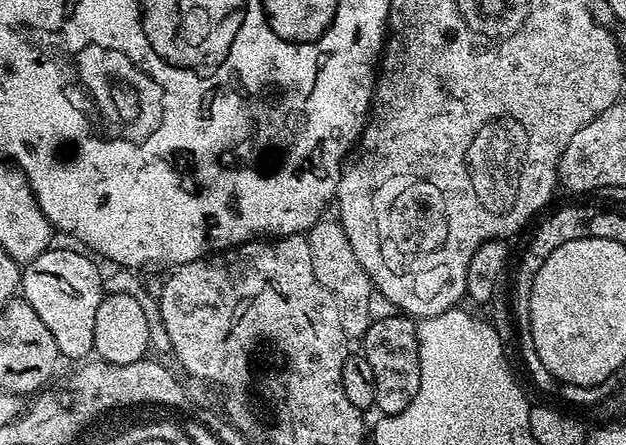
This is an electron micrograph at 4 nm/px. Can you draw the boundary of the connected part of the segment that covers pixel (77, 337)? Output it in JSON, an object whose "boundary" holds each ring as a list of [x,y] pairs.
{"boundary":[[[49,246],[39,254],[39,258],[24,265],[21,273],[20,291],[23,298],[43,318],[47,330],[55,337],[55,346],[59,346],[62,357],[67,361],[81,362],[93,352],[93,339],[95,338],[95,313],[99,310],[99,302],[103,295],[103,272],[100,272],[87,257],[86,253],[72,252],[69,248],[55,248]]]}

